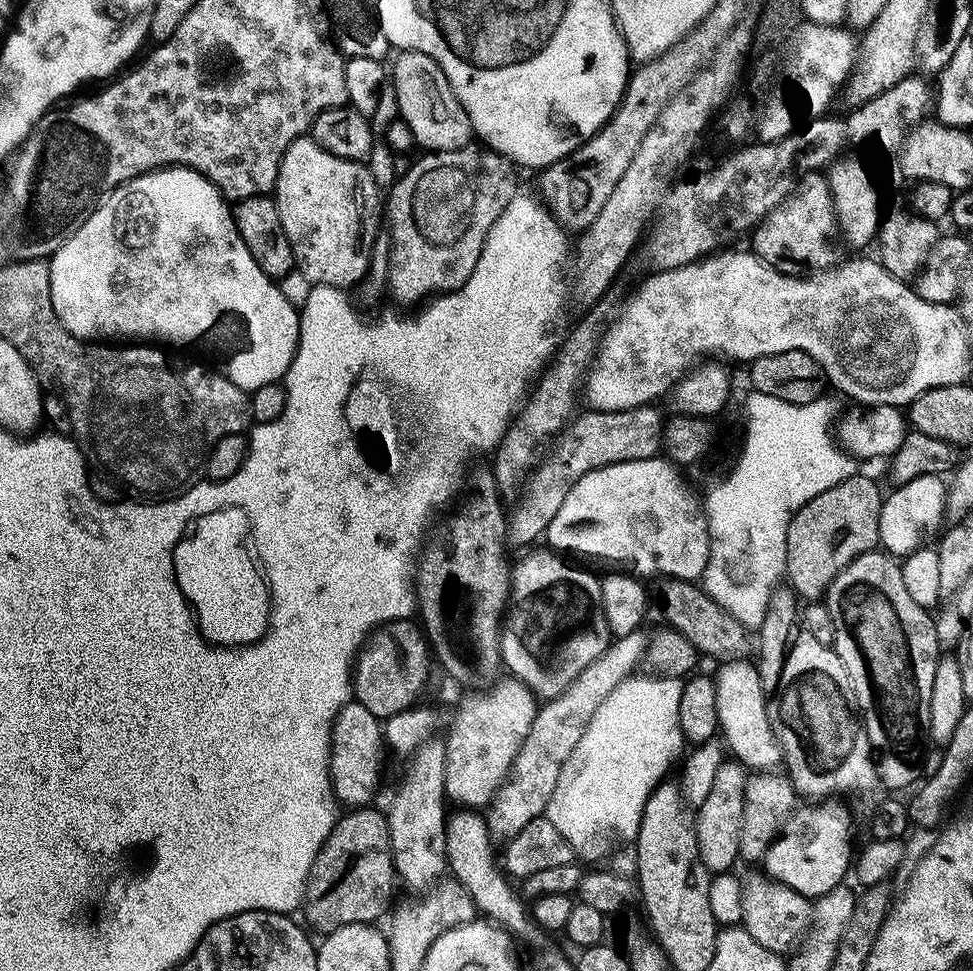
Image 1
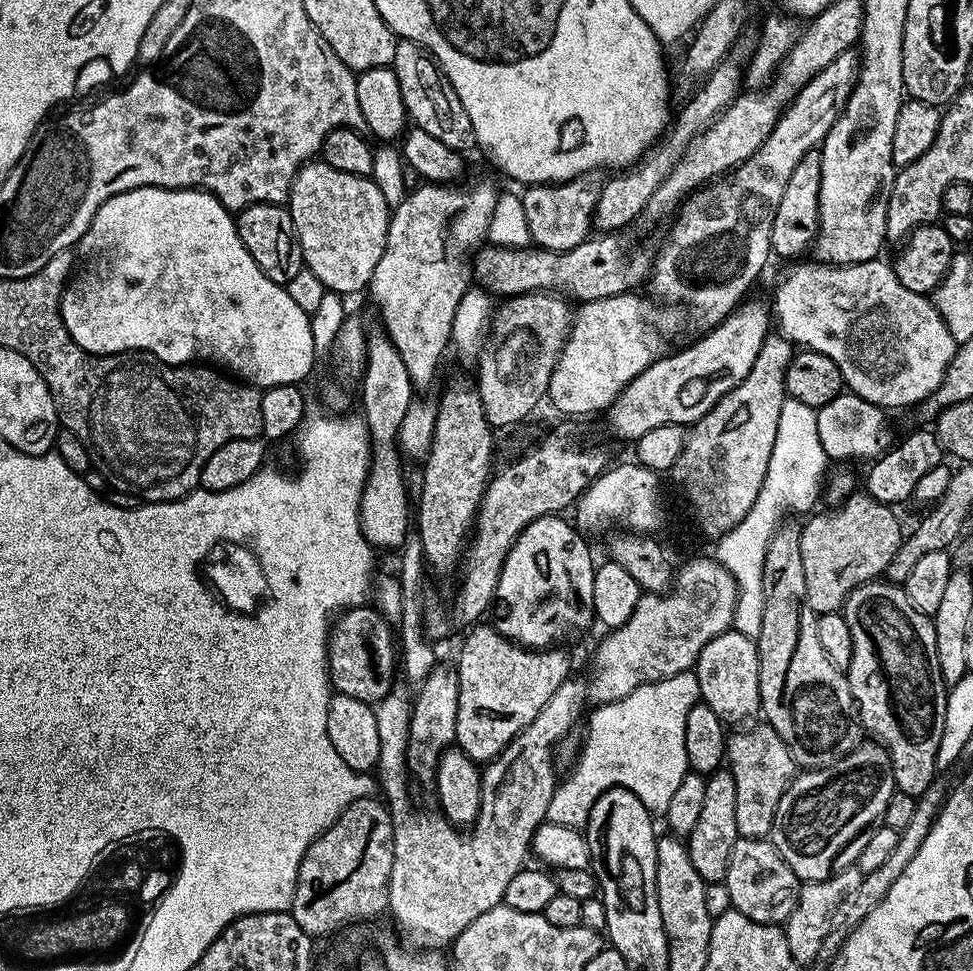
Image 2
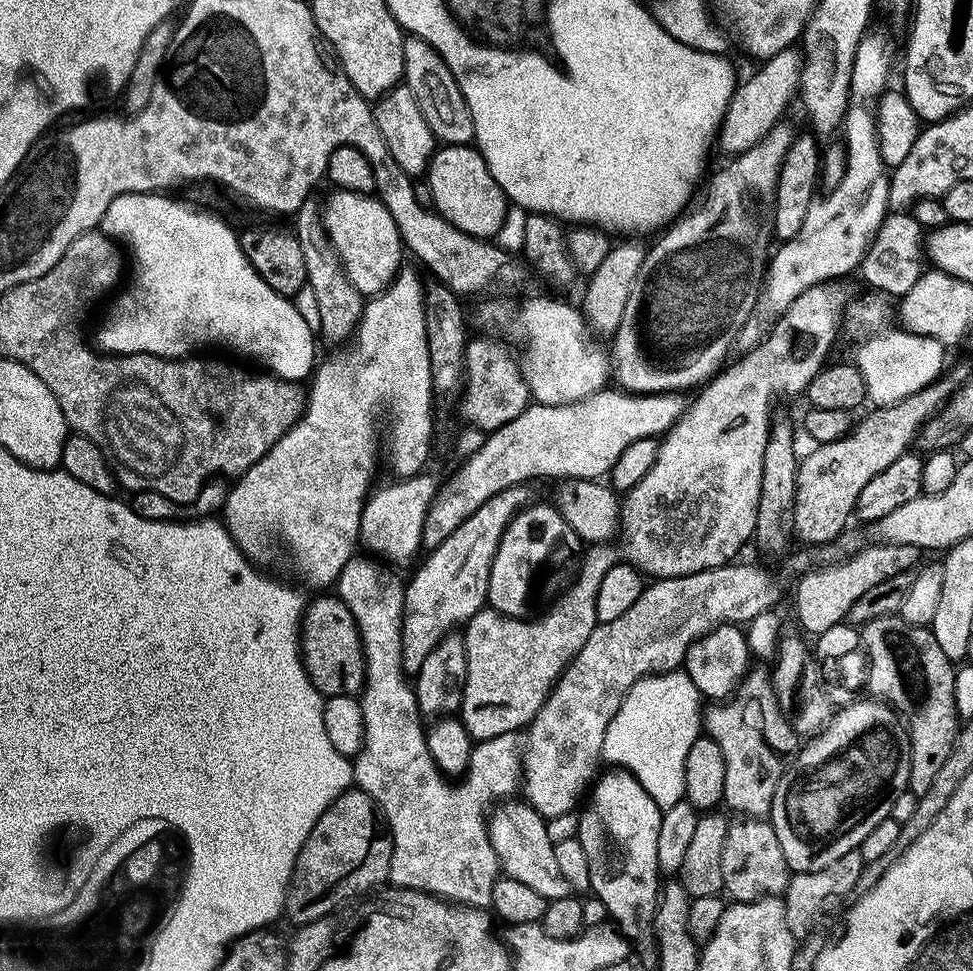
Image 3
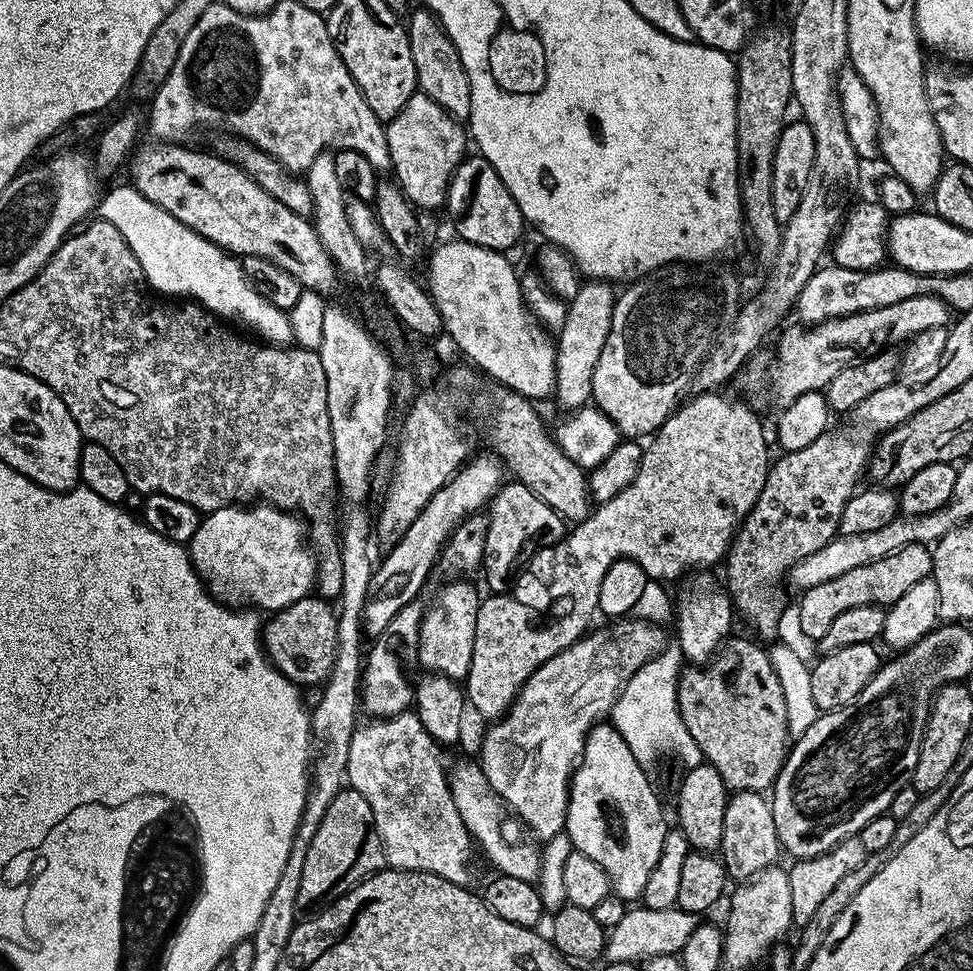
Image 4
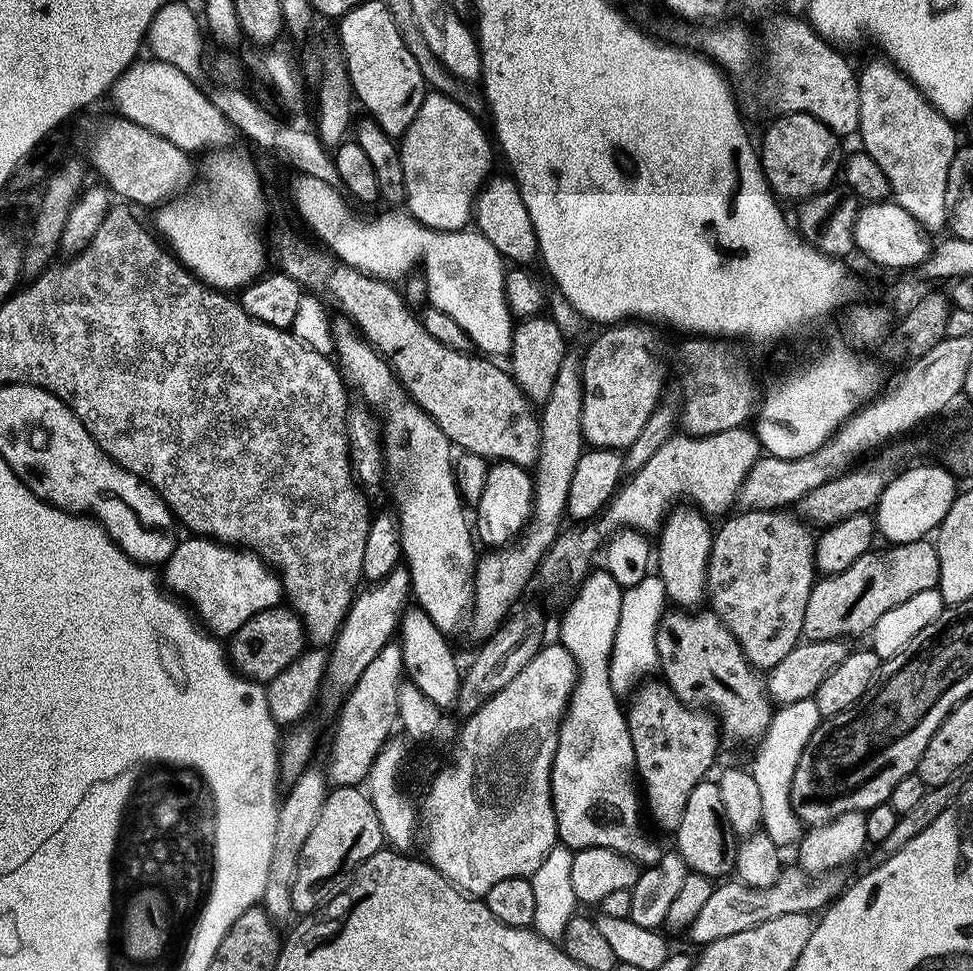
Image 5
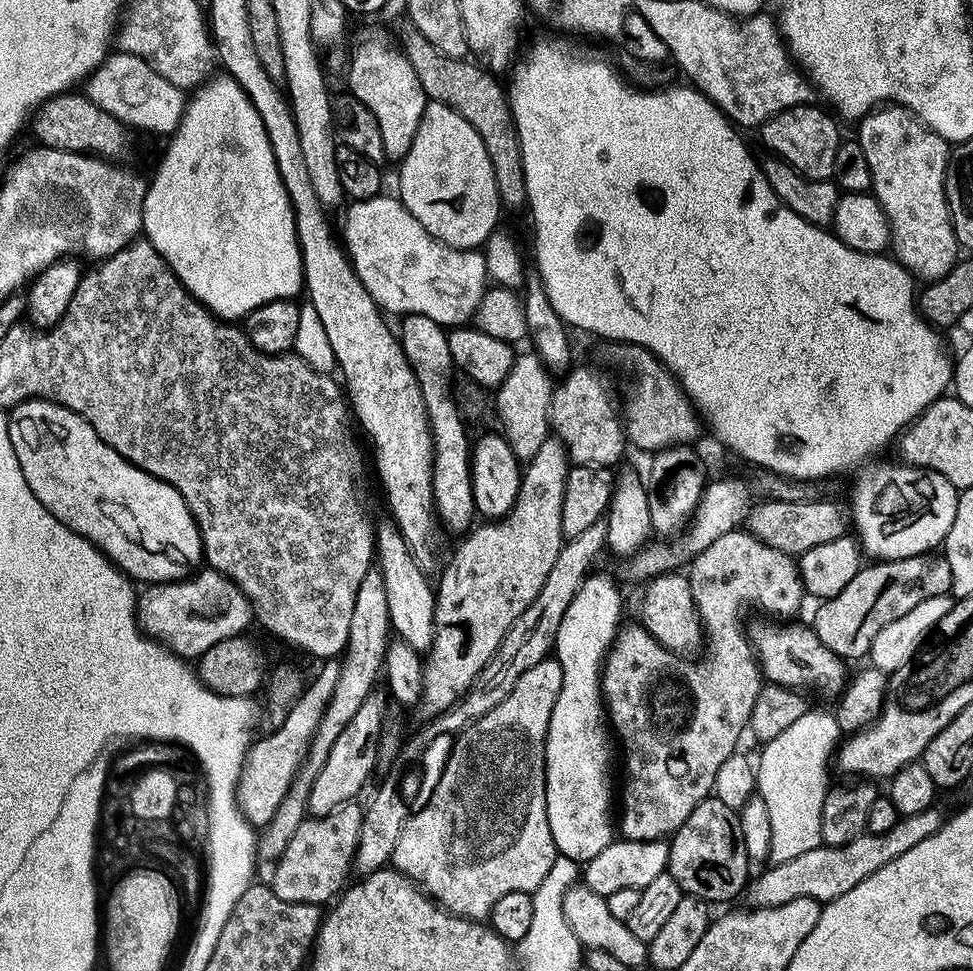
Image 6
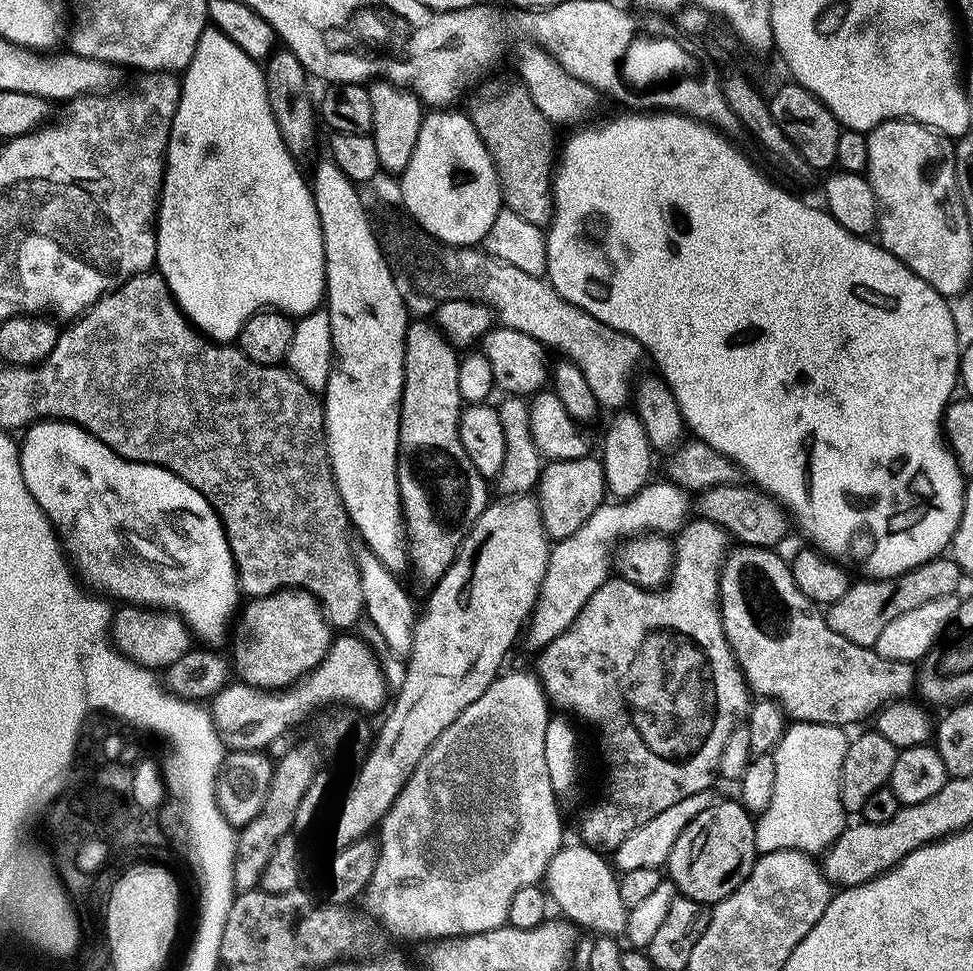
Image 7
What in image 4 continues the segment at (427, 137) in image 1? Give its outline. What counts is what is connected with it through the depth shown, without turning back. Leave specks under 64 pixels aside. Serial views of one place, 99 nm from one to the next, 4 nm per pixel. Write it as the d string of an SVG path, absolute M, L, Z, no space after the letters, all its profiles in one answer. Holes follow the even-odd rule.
M423 6L417 8L416 13L413 11L407 17L409 20L406 20L406 31L410 54L414 58L414 70L419 91L434 98L434 102L438 102L438 106L445 108L457 120L467 121L470 115L472 91L470 90L470 78L466 78L466 70L462 66L458 50L454 46L454 42L450 42L450 38L444 33L440 21L427 8Z

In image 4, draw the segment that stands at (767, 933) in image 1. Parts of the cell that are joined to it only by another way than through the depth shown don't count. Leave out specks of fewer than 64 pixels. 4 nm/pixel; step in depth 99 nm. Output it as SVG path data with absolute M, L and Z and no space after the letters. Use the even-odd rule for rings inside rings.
M733 791L729 795L719 851L722 853L725 873L731 879L733 876L736 882L750 880L764 868L773 867L777 863L776 855L781 855L782 849L767 795L759 791Z

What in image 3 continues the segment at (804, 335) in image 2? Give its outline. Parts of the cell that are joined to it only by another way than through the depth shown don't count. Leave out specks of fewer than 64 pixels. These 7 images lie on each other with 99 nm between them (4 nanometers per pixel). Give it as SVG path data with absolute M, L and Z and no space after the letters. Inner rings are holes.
M905 330L884 332L881 336L872 336L856 352L854 363L862 374L868 391L867 399L876 406L883 406L893 399L909 396L929 384L941 379L945 371L944 353L946 348L934 337L919 336Z

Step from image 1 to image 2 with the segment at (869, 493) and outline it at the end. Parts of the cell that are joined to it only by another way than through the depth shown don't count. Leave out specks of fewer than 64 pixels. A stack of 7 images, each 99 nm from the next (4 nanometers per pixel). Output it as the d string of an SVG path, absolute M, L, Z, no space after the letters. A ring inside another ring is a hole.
M853 491L837 508L840 509L830 513L829 516L809 515L805 519L809 520L803 522L800 529L801 560L805 574L804 600L807 607L817 614L837 611L859 584L866 584L883 577L894 554L898 554L902 539L900 524L892 513L895 511L889 505L882 504L873 496L869 496L867 491ZM828 528L836 528L832 536L828 536Z

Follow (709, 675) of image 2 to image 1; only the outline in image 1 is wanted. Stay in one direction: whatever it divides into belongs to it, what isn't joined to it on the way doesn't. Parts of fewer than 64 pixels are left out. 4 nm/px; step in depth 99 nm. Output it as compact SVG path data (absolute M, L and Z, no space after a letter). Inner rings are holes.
M741 658L725 660L717 668L720 669L714 672L714 681L719 731L722 733L722 740L727 751L739 760L745 769L753 773L768 774L779 769L782 764L781 748L772 733L772 718L768 714L766 691L759 680L757 665L751 659Z

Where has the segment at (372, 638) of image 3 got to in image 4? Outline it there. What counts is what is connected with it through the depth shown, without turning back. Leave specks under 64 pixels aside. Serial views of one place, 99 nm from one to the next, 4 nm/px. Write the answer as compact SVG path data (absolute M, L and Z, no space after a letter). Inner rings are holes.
M412 710L399 712L396 716L372 718L367 722L369 724L361 723L352 735L346 780L354 790L358 790L358 794L362 794L362 798L366 798L366 802L370 802L370 810L374 810L374 822L384 843L387 867L407 872L429 872L455 884L471 885L474 841L454 806L449 773L440 765L440 756L436 753L437 742Z

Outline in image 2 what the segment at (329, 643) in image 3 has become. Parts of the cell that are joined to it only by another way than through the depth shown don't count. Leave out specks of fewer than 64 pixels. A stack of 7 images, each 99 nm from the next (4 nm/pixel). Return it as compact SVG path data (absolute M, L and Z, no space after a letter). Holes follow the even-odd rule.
M372 606L345 608L335 617L330 628L330 684L341 696L358 698L370 705L377 705L393 691L392 675L398 672L398 644L394 639L394 628L379 611Z

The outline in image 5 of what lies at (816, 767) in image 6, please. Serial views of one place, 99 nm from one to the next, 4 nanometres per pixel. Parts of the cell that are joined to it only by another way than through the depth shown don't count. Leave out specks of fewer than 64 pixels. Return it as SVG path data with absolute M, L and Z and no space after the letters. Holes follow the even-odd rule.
M815 699L799 700L777 707L773 711L767 732L759 741L760 749L756 752L756 761L750 764L752 777L754 782L758 782L758 791L762 797L762 831L781 846L792 843L795 845L802 836L802 822L792 808L792 779L806 742L821 723L822 717Z

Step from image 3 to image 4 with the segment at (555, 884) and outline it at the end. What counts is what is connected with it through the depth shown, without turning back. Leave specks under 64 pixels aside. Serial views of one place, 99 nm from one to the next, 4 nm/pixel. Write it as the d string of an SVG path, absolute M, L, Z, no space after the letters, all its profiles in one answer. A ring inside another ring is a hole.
M462 762L454 770L451 769L449 784L454 806L462 817L463 825L471 833L477 847L481 847L491 864L497 867L496 870L501 875L534 882L540 872L541 849L537 843L535 845L524 840L525 825L510 816L507 805L490 786L479 763Z

